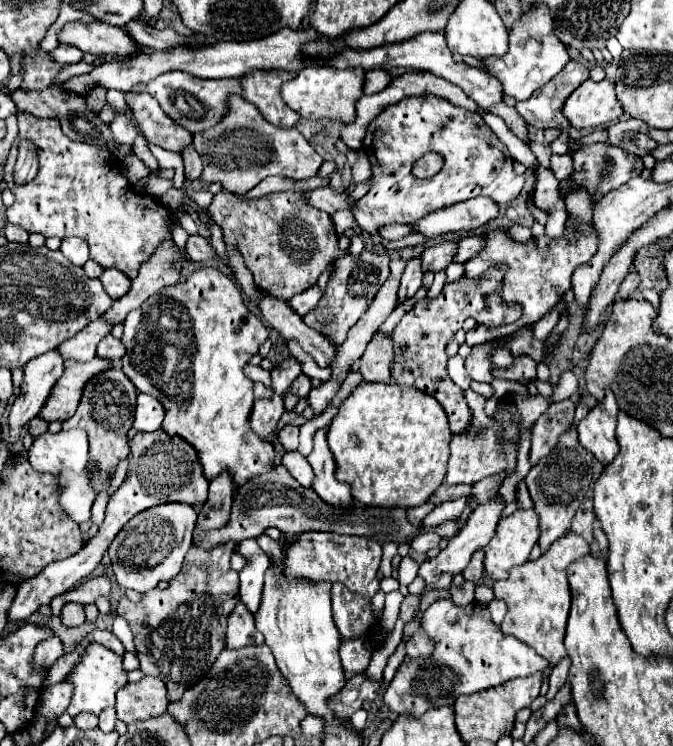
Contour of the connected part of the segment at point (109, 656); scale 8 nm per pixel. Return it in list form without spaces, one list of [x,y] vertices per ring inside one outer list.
[[[90,642],[82,654],[82,658],[78,660],[78,664],[70,670],[70,674],[66,676],[66,680],[72,680],[74,692],[72,692],[72,700],[68,706],[68,714],[76,716],[78,712],[94,712],[100,714],[104,708],[114,706],[116,702],[116,692],[126,686],[126,670],[122,668],[122,656],[114,654],[112,650],[104,648],[102,644]]]

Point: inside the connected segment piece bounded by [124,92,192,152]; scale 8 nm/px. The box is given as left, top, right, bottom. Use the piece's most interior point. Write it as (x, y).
(158, 128)

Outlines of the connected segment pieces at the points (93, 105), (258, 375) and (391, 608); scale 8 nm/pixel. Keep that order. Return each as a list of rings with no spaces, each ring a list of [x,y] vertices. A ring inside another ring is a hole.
[[[96,88],[93,90],[87,97],[86,103],[88,104],[89,109],[98,114],[103,108],[106,102],[106,90],[104,88]]]
[[[246,366],[244,368],[244,374],[252,380],[252,382],[262,382],[264,386],[270,386],[270,372],[268,370],[262,370],[260,366]]]
[[[399,591],[388,593],[385,596],[385,605],[380,623],[388,632],[391,632],[395,626],[403,599],[404,596]]]

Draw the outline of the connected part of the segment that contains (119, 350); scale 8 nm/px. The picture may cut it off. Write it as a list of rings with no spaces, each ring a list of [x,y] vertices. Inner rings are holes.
[[[112,334],[104,336],[104,340],[100,340],[98,344],[98,350],[96,350],[96,356],[102,358],[102,360],[112,360],[112,362],[118,362],[122,360],[124,356],[124,344],[120,340],[116,340]]]

